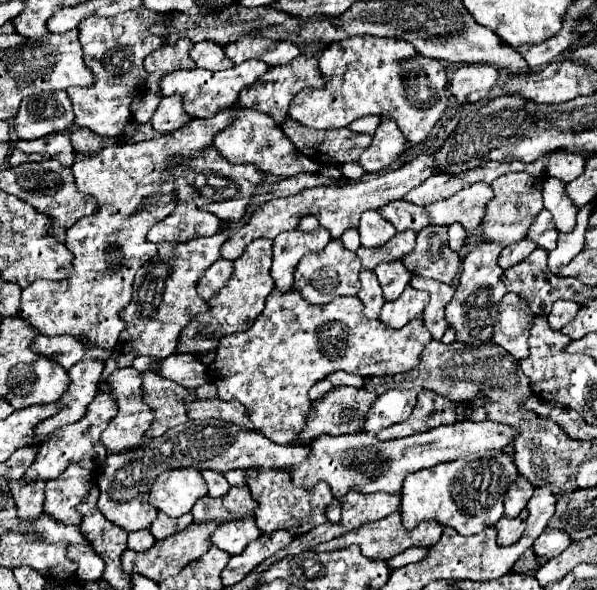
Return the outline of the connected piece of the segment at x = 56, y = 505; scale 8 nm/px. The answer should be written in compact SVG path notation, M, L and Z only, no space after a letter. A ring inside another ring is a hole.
M70 463L60 479L46 483L46 501L44 515L56 519L64 525L78 525L82 515L76 511L76 505L94 485L92 471L82 469L76 463Z

